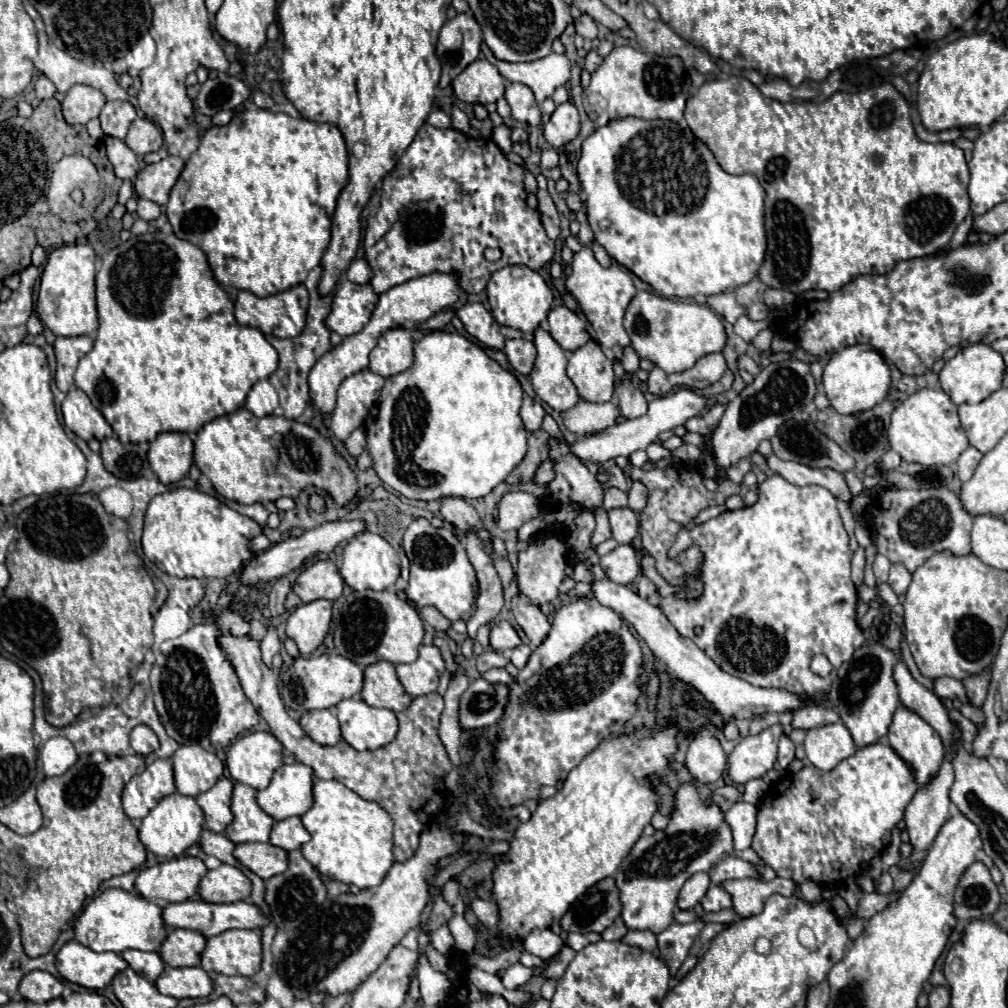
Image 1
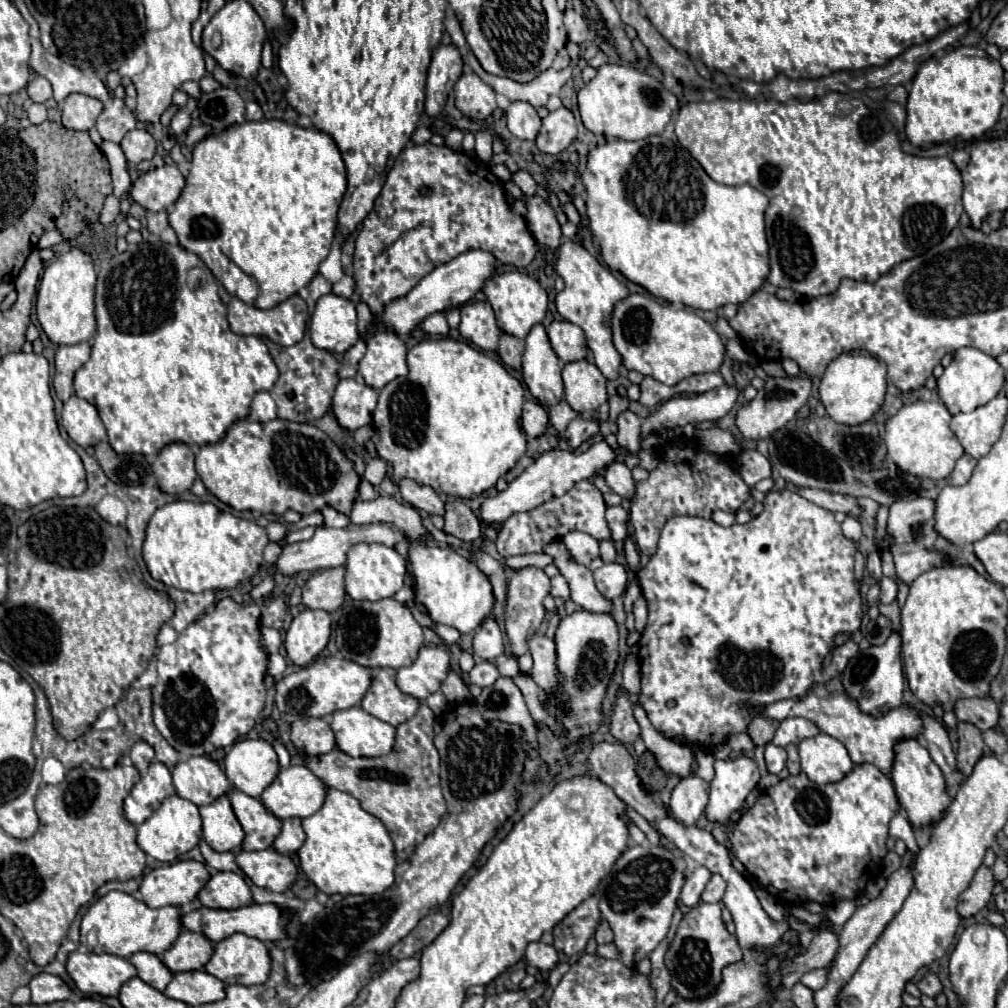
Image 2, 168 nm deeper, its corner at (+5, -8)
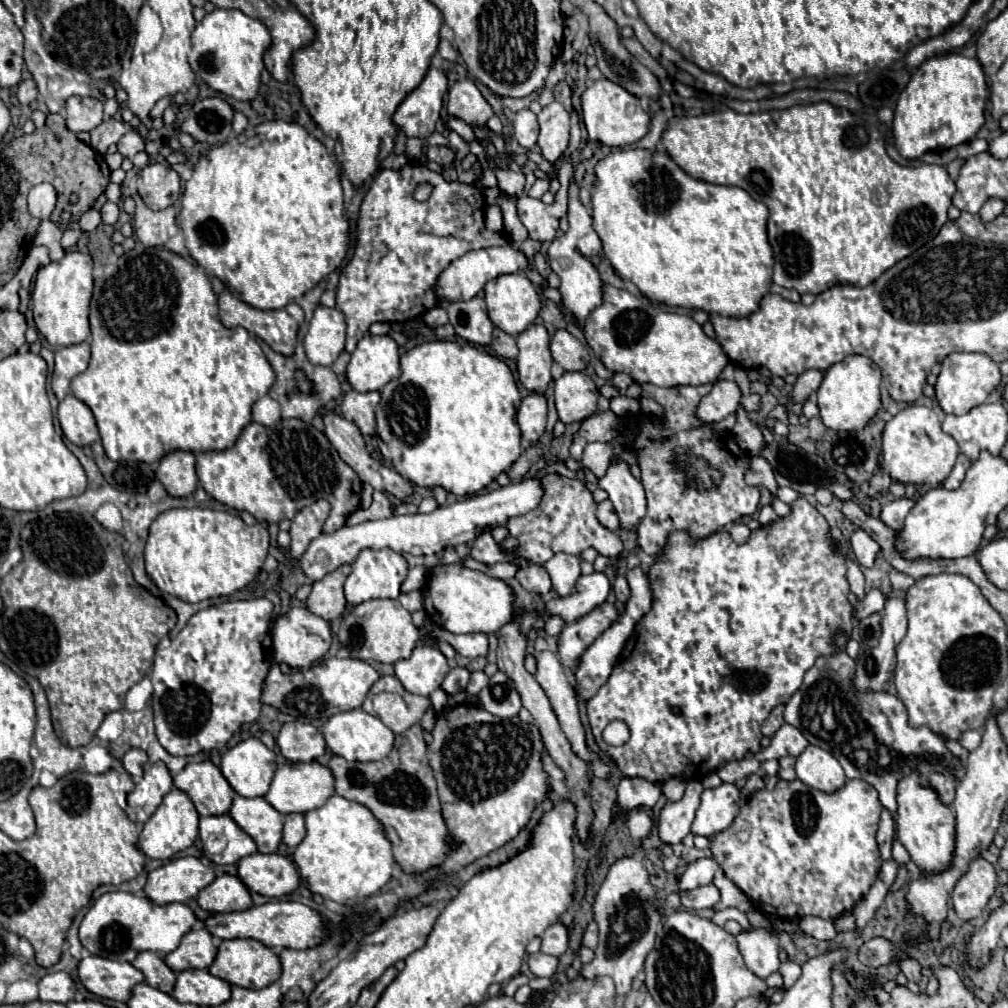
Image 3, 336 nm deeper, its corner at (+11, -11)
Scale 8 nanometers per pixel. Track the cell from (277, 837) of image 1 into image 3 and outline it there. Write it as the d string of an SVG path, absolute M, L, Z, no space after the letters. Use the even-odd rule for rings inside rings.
M285 814L283 822L285 822L283 842L289 848L295 848L305 838L305 820L303 820L303 814Z

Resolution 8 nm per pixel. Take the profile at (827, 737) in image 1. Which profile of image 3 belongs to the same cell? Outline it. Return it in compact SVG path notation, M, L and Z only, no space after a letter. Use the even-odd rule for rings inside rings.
M807 746L803 754L797 756L795 770L797 770L797 778L803 784L827 794L837 792L847 782L841 764L833 758L831 752L819 746Z

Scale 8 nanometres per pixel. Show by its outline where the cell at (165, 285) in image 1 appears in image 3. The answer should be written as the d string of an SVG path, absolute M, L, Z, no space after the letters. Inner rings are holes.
M165 248L133 250L133 252L123 254L115 264L105 266L103 276L95 280L89 322L91 322L91 362L89 362L89 368L83 374L79 374L71 380L71 390L95 414L105 454L111 460L121 460L123 458L123 460L153 464L153 462L159 462L165 454L169 454L173 450L187 450L187 452L193 452L193 454L201 454L201 452L209 452L209 450L231 448L237 442L241 430L251 422L253 404L261 396L265 396L269 392L271 384L275 382L273 368L267 362L267 358L265 358L261 346L257 344L257 340L241 326L225 328L221 324L219 314L217 314L217 296L211 288L211 282L203 274L203 268L183 260L179 254L173 254Z

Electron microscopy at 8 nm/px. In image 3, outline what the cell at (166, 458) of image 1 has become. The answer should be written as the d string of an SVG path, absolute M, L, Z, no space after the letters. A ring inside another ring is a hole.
M183 450L169 452L161 460L155 476L171 496L177 496L177 498L191 496L199 482L195 472L195 456Z

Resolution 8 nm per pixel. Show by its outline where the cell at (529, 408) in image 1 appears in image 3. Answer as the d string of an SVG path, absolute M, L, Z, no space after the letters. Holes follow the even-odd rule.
M533 392L523 398L517 410L517 422L527 442L537 442L547 426L547 400L543 394Z

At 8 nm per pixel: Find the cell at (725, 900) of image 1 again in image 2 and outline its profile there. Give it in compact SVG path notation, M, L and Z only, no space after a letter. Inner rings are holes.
M699 903L681 921L675 939L669 945L665 963L671 971L671 987L679 999L703 999L715 991L721 981L721 969L743 957L743 951L733 935L727 933L721 919L721 903Z

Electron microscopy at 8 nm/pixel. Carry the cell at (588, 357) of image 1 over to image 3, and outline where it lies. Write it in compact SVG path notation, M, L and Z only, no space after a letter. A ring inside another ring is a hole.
M565 372L555 380L555 406L563 424L581 422L597 410L597 386L585 372Z

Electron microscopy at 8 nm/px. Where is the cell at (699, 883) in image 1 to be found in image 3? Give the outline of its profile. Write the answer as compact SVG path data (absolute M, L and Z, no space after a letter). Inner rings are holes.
M699 858L693 864L687 866L687 870L683 872L683 876L679 878L679 890L693 890L705 884L713 882L713 876L717 872L719 864L713 858Z

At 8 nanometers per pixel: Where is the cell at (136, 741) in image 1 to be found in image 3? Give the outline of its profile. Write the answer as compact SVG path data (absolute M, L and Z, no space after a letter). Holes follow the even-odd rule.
M131 748L121 762L123 762L123 768L133 776L133 780L139 780L147 766L147 754L141 748Z

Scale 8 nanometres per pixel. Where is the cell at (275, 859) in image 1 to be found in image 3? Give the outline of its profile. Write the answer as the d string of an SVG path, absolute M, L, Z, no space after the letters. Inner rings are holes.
M255 852L241 858L237 868L243 884L267 898L287 896L299 886L299 872L295 864L281 854Z

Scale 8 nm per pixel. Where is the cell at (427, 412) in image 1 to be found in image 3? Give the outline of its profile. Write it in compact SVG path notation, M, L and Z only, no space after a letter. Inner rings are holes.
M431 340L411 348L401 356L401 376L381 390L377 416L377 442L381 456L409 482L417 486L443 486L457 496L473 496L505 472L521 454L521 430L517 428L517 408L521 394L509 366L471 346L467 340Z

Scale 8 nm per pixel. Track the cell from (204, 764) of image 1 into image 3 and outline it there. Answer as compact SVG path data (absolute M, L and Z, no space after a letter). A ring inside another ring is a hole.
M213 762L187 764L181 774L173 778L175 788L189 794L199 816L227 814L235 798L235 790L225 780L221 770Z

